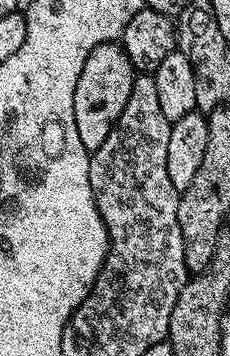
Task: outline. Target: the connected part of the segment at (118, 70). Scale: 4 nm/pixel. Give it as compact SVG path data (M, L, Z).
M123 43L99 44L94 46L94 50L90 50L90 58L86 58L82 74L78 74L78 86L74 86L74 126L78 126L82 146L86 146L89 153L96 152L98 146L106 142L116 119L120 117L122 110L126 110L126 102L132 97L132 87L137 75Z

